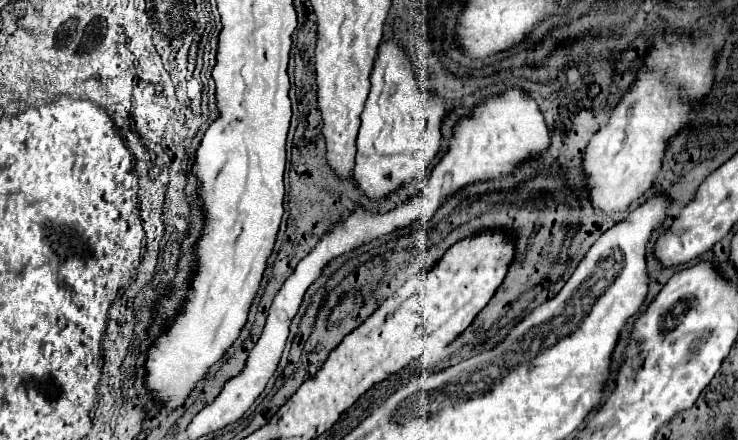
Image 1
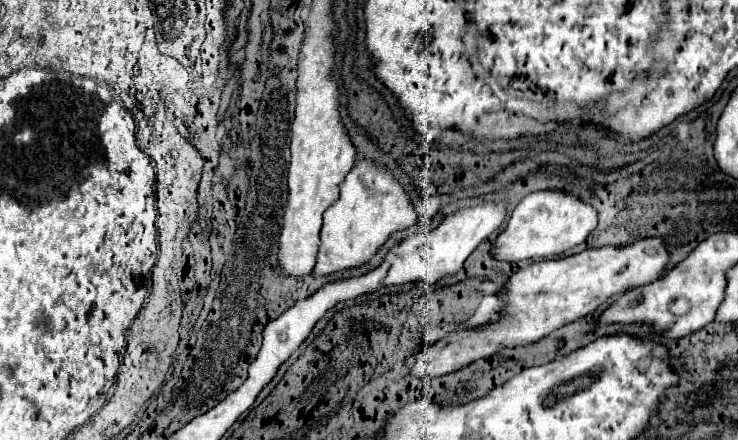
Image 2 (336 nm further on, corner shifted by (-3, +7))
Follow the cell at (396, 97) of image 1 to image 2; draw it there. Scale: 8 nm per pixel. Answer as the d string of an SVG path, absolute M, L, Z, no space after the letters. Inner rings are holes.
M369 159L357 161L341 183L341 197L325 211L323 227L319 233L319 253L313 269L315 277L323 277L337 271L363 267L373 259L379 247L397 231L403 231L417 223L417 211L409 203L401 185Z

